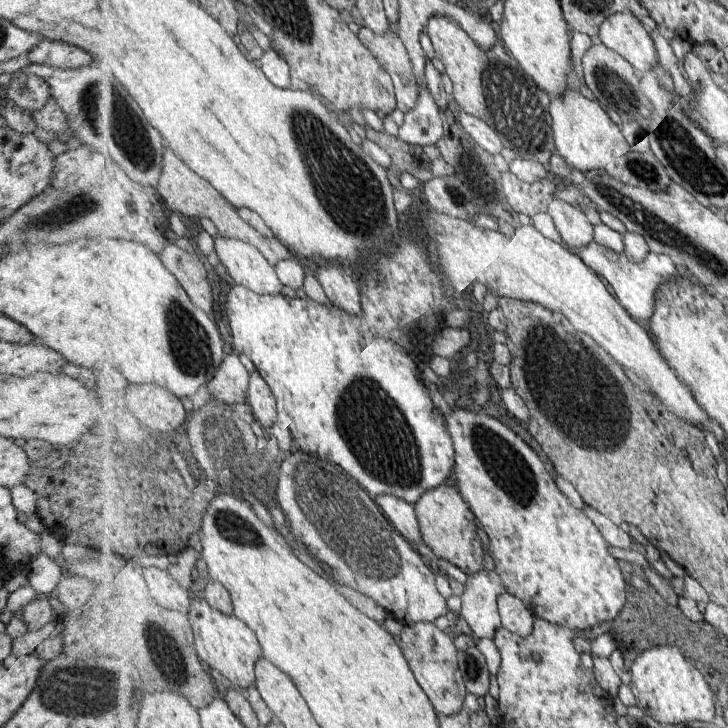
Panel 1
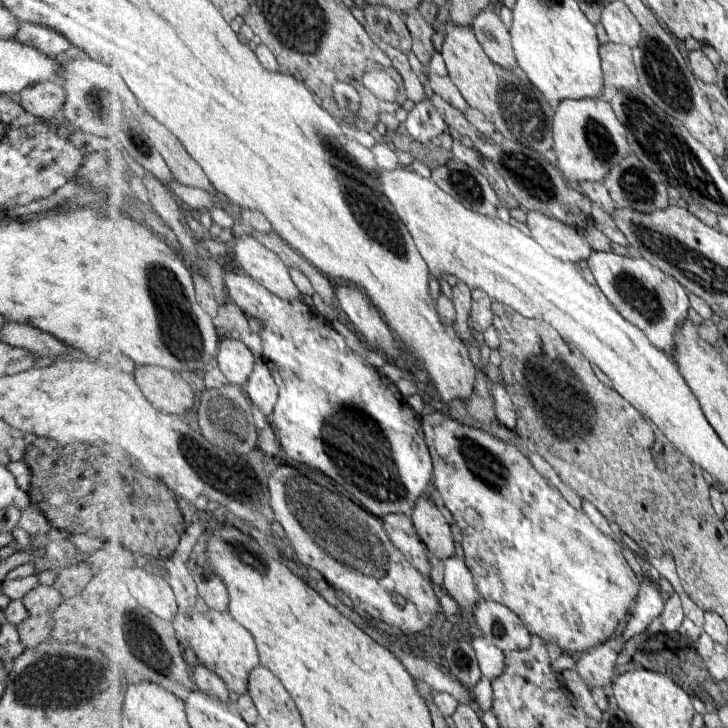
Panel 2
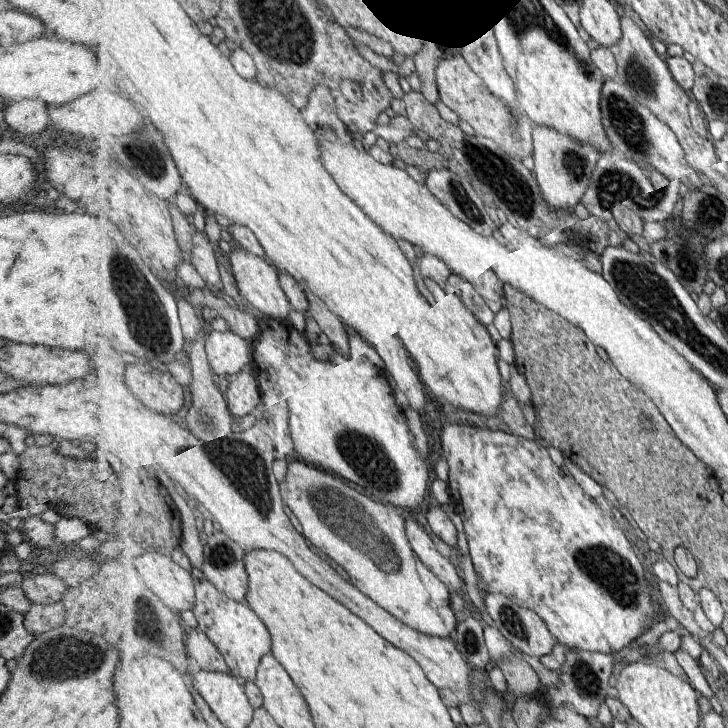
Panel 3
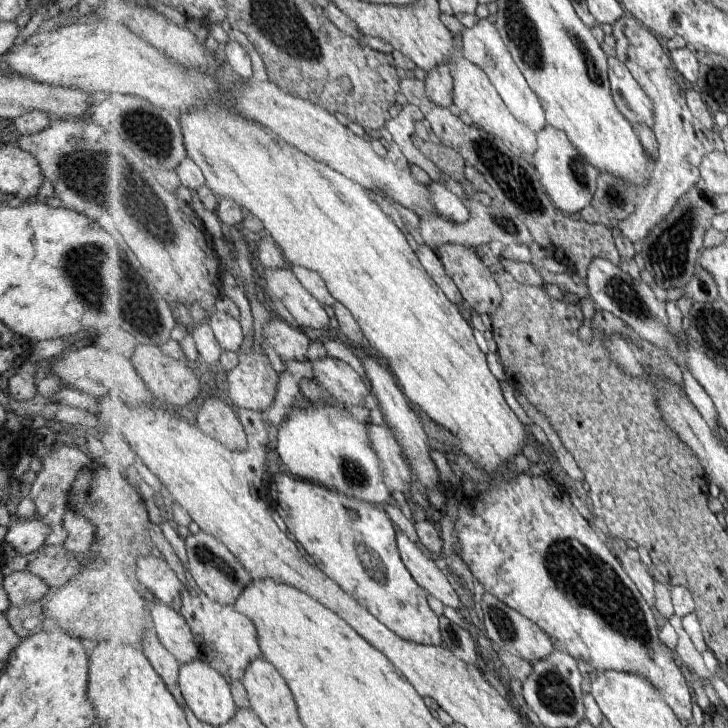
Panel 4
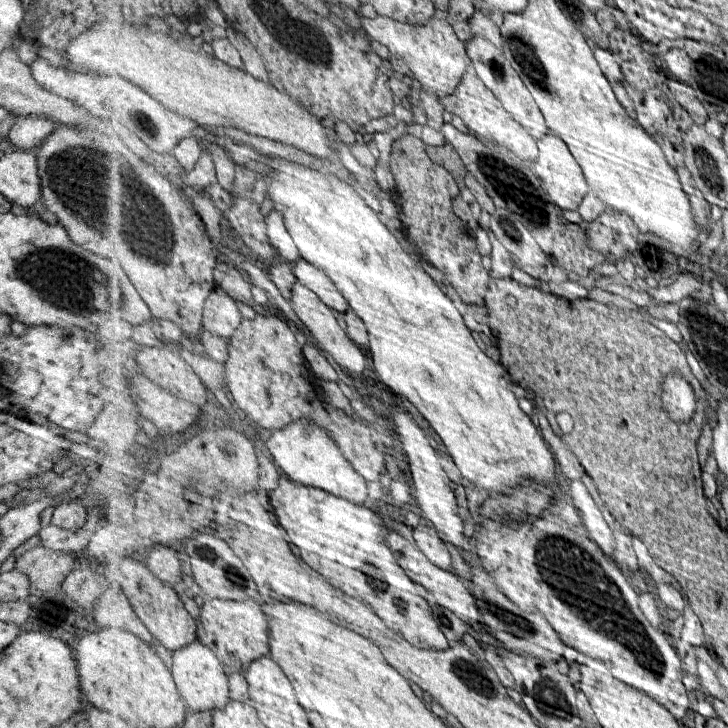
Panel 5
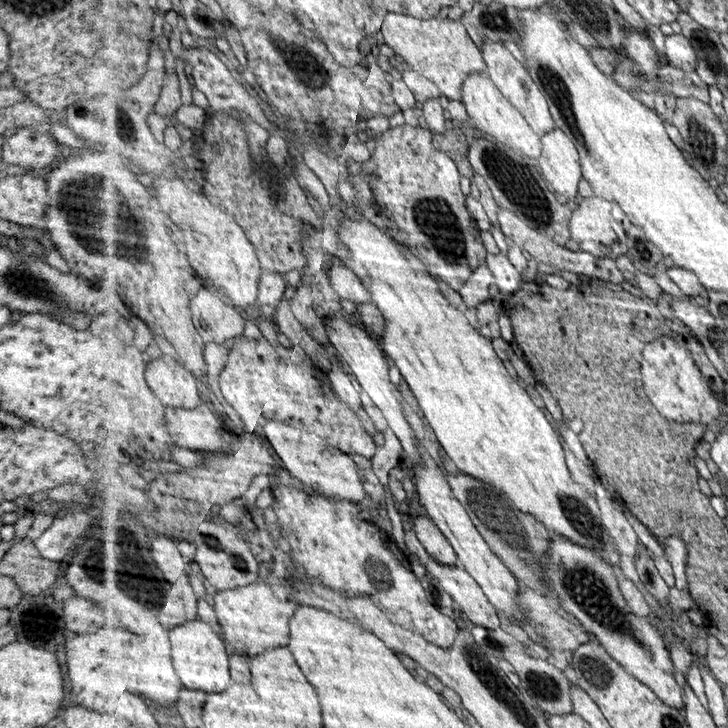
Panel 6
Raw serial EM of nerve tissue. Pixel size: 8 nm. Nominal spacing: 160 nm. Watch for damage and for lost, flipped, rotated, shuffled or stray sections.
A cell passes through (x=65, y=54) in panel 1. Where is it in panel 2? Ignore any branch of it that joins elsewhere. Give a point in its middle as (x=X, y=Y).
(x=49, y=42)

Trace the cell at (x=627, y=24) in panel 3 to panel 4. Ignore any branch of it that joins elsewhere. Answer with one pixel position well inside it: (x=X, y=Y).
(x=684, y=141)

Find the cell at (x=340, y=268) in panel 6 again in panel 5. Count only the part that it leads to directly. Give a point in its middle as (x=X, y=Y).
(x=310, y=276)

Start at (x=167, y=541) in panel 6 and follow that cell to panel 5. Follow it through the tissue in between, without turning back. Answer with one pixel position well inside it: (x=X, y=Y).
(x=163, y=561)

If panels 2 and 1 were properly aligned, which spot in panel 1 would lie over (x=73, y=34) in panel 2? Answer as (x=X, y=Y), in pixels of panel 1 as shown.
(x=64, y=42)

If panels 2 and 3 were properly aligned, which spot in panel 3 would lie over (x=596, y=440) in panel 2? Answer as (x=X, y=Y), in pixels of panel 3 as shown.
(x=608, y=434)

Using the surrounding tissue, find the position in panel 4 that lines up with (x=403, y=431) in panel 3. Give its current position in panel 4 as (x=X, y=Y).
(x=391, y=437)

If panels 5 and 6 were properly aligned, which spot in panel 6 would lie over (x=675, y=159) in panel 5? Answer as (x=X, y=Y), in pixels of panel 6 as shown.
(x=679, y=147)

